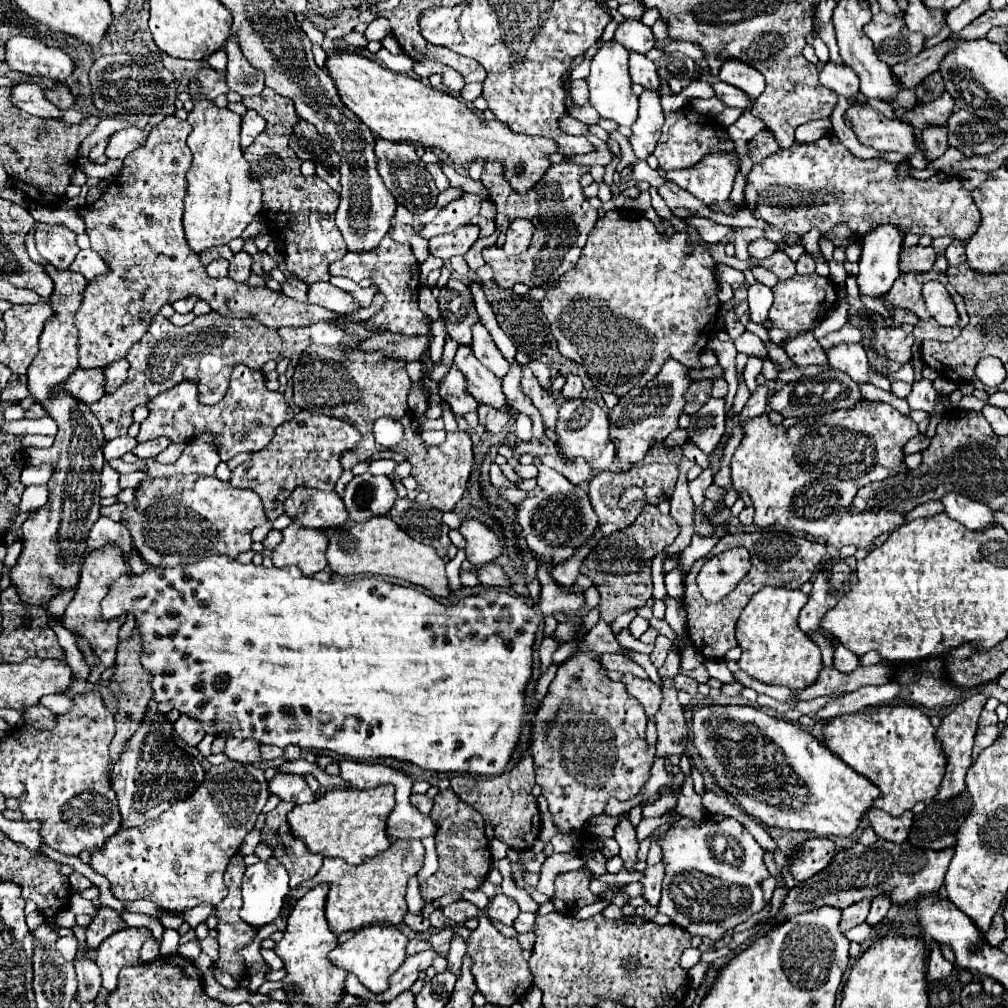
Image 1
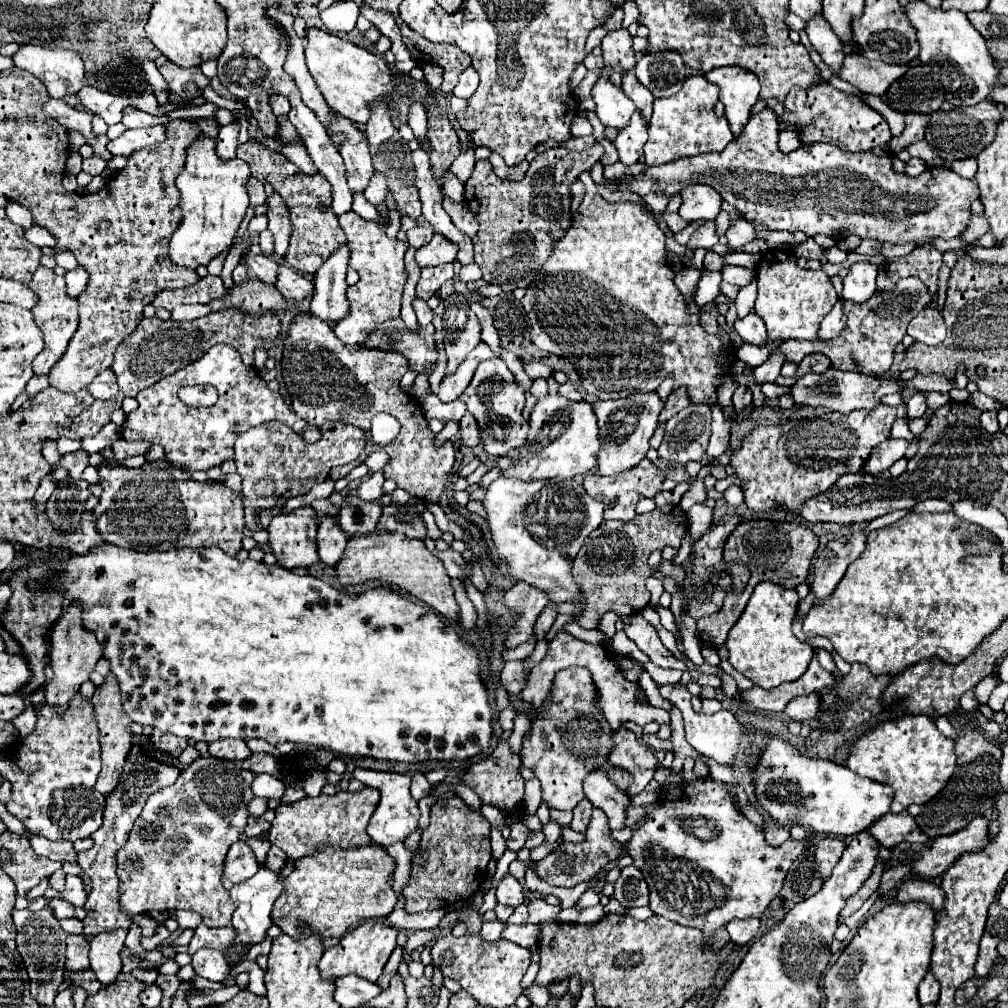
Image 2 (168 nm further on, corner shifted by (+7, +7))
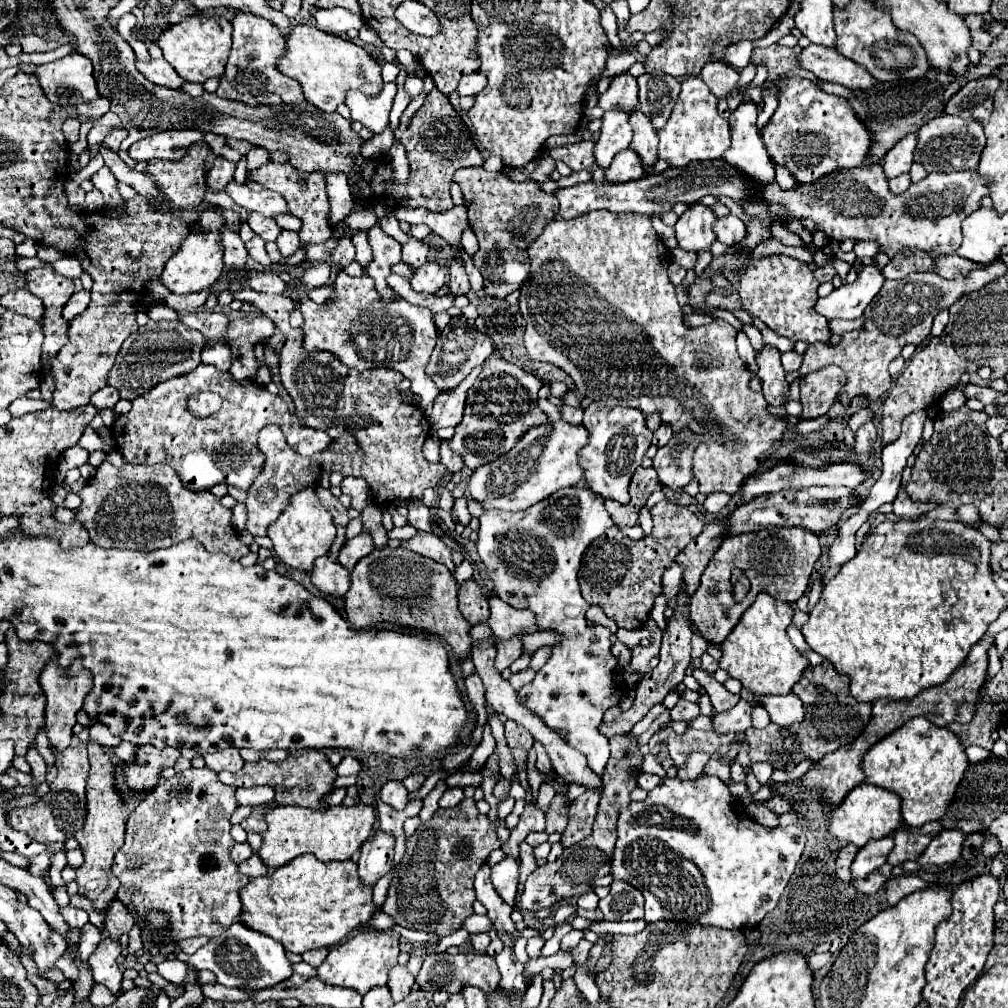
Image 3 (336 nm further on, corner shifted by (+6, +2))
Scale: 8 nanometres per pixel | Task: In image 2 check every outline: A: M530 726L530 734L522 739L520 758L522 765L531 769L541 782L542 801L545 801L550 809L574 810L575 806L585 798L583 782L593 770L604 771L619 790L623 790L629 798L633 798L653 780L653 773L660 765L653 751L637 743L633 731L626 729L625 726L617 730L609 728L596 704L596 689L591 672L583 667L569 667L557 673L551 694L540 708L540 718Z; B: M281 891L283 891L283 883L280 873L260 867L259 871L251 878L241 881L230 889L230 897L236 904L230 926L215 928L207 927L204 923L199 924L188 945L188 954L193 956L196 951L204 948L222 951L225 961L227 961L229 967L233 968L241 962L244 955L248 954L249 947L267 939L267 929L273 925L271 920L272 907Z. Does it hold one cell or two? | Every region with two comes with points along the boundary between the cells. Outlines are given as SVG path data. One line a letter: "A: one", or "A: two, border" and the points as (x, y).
A: two, border (614, 730), (610, 735), (611, 747), (607, 760), (631, 776), (630, 784), (624, 792)
B: two, border (230, 926), (235, 933), (235, 937), (230, 943), (231, 945), (223, 952)

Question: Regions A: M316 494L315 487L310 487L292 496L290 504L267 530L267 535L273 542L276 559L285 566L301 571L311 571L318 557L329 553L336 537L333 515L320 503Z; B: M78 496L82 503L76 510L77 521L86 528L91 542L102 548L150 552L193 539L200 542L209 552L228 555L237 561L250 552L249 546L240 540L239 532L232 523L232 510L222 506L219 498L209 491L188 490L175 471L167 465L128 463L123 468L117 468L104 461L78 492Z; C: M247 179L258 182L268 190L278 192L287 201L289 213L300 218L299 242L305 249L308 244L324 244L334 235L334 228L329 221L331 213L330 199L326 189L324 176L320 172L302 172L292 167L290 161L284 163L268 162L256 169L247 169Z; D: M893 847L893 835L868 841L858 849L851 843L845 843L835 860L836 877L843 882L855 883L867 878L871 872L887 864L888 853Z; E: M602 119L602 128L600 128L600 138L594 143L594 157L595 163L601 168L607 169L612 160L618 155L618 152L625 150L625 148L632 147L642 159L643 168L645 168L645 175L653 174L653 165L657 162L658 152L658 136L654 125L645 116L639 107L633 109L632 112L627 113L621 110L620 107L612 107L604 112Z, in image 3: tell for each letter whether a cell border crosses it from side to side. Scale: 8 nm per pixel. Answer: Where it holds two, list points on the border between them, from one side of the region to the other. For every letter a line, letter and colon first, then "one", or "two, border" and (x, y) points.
A: one
B: one
C: one
D: two, border (859, 849), (849, 866), (850, 881)
E: two, border (629, 113), (628, 121), (632, 130), (630, 146)

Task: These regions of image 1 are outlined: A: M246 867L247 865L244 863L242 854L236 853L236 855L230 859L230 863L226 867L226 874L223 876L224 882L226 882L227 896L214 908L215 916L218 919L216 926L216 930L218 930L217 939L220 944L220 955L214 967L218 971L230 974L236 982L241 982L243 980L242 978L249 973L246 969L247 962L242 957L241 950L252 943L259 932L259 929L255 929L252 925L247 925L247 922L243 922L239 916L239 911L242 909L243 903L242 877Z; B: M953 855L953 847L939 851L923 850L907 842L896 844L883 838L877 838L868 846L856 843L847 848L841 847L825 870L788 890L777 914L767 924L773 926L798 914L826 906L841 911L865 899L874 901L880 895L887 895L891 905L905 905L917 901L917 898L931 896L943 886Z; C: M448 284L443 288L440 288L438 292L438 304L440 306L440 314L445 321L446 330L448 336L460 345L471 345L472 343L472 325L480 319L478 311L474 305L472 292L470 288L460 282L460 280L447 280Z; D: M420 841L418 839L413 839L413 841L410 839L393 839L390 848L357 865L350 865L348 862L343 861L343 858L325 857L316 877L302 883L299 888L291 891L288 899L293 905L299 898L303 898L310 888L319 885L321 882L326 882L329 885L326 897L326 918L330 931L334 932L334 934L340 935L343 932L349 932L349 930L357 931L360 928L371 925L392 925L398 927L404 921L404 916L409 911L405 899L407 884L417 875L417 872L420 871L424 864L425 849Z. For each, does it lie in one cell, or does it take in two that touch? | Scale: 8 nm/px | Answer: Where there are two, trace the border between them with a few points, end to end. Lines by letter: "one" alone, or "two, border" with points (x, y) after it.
A: one
B: one
C: one
D: one

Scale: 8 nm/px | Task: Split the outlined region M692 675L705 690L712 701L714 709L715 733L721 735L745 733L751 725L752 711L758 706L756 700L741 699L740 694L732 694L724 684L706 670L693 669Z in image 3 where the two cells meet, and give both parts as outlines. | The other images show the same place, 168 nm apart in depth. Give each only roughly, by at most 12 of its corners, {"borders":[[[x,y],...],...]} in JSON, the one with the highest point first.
{"borders":[[[714,674],[692,675],[712,701],[714,714],[734,707],[740,694],[728,692]],[[741,699],[715,713],[715,733],[745,733],[756,700]]]}

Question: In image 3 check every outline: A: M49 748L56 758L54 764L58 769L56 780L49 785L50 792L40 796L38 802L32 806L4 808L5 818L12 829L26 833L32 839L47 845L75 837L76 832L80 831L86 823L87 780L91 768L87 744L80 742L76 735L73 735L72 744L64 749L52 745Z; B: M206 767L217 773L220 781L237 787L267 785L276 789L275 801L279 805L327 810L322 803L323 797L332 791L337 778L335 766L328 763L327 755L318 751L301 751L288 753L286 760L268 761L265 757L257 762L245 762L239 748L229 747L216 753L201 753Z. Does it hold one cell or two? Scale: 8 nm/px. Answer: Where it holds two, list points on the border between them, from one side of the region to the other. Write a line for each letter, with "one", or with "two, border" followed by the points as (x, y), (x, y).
A: one
B: two, border (245, 762), (238, 771), (223, 770), (217, 773)

